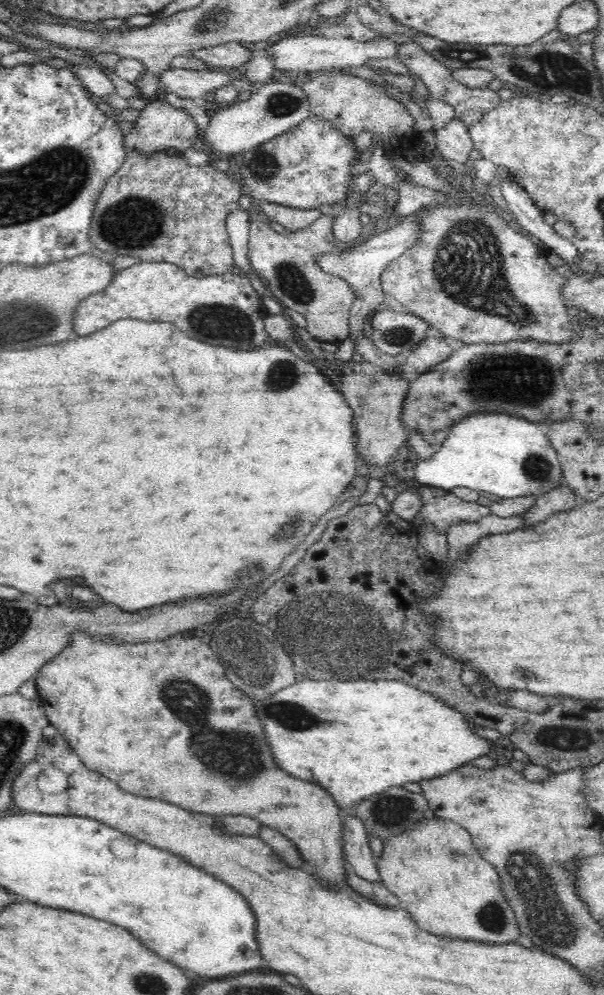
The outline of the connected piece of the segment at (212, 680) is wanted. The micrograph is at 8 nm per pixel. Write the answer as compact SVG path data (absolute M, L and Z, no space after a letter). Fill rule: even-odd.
M190 630L177 632L164 640L141 643L116 643L116 641L108 641L108 639L94 639L88 631L74 631L71 634L69 645L66 645L62 652L59 652L41 666L35 680L39 703L45 710L49 724L57 728L59 734L66 738L68 744L72 746L72 750L82 758L82 762L88 768L98 770L100 774L104 774L110 780L116 780L122 790L134 795L138 794L141 797L164 800L191 813L212 816L248 816L269 828L280 831L295 844L299 854L306 862L306 868L310 869L310 873L316 877L316 881L324 883L330 890L338 889L339 885L347 883L344 859L342 859L342 856L344 856L344 839L342 839L343 822L340 821L340 808L336 805L328 790L316 786L316 783L308 784L308 782L302 782L302 780L294 780L286 772L276 768L272 752L266 744L264 730L256 716L252 697L230 684L230 679L224 672L224 667L216 658L210 645L202 642L198 636L192 635ZM206 700L212 700L212 708L214 708L214 702L216 702L216 714L208 716L208 720L206 720Z

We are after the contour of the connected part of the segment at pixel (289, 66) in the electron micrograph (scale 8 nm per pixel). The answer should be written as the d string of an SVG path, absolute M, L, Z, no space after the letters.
M295 36L283 37L266 50L268 55L272 55L276 69L281 72L295 71L296 73L310 73L314 71L344 72L347 69L358 68L366 65L368 60L376 58L396 58L398 54L398 42L390 38L374 38L365 42L359 42L358 38L324 38L319 36Z

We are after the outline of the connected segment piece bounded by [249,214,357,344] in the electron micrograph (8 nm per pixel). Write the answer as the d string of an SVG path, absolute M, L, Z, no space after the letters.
M322 214L306 228L296 232L286 229L283 234L274 231L267 219L254 220L250 224L249 259L254 273L266 284L266 289L282 308L300 312L306 319L308 333L319 342L336 344L349 336L350 310L357 294L344 278L325 272L316 261L316 256L343 250L343 245L328 240L333 220Z

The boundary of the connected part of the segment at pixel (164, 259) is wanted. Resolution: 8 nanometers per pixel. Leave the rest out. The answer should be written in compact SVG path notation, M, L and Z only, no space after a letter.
M128 151L124 164L110 176L96 202L89 239L94 248L101 251L141 258L148 263L174 264L188 276L203 278L224 275L235 265L226 219L230 211L240 208L238 200L243 192L244 187L213 164L195 167L188 164L183 154L170 156L166 152L158 152L152 156L142 156L138 151Z

